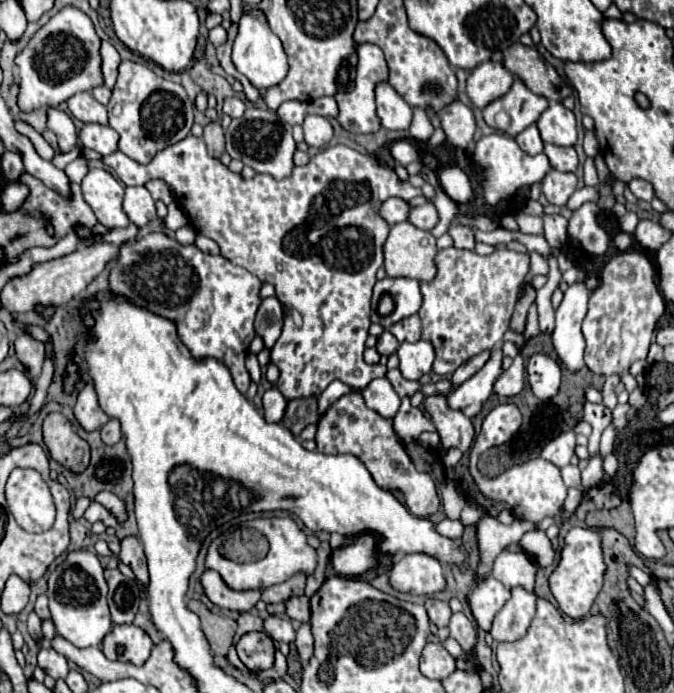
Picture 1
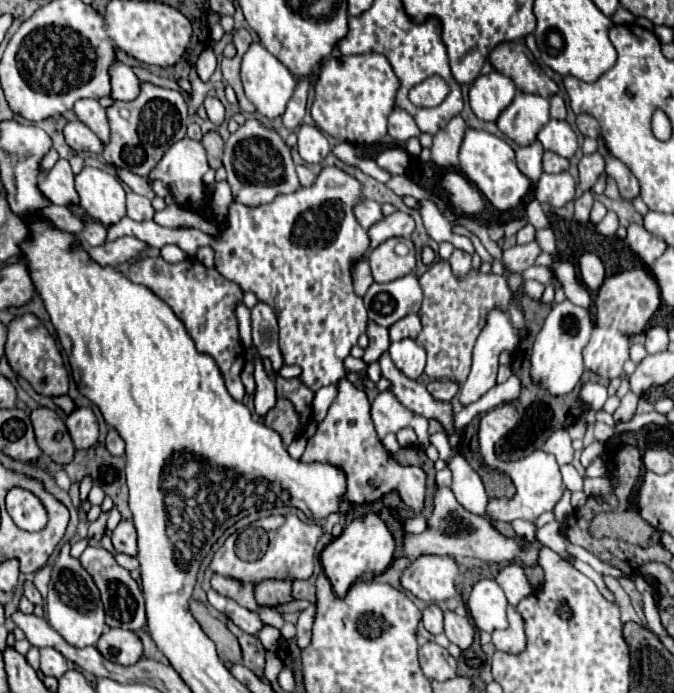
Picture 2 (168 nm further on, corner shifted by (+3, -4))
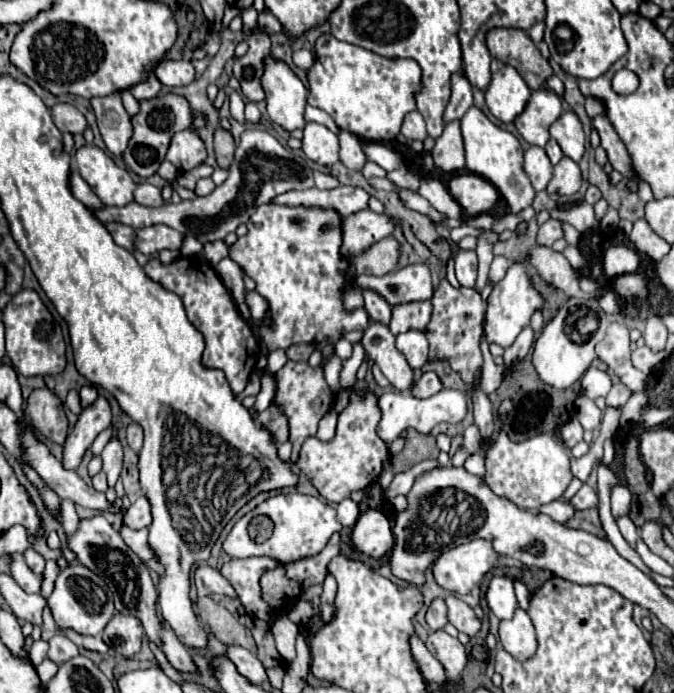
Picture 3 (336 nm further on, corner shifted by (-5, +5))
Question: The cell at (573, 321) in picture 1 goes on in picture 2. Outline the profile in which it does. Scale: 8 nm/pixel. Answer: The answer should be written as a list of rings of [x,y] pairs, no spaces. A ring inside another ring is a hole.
[[[565,300],[561,304],[555,304],[549,316],[545,318],[545,324],[541,332],[537,334],[533,348],[531,348],[531,380],[533,384],[543,386],[553,396],[565,396],[569,394],[581,380],[581,374],[585,372],[583,364],[583,348],[587,346],[587,340],[591,336],[593,322],[587,310],[575,306],[573,302]]]

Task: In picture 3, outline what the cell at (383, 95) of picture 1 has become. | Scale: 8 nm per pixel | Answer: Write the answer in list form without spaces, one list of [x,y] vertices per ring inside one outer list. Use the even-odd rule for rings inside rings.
[[[411,111],[405,115],[403,119],[403,125],[401,125],[401,133],[407,137],[407,139],[419,139],[423,141],[427,137],[427,129],[425,129],[425,121],[421,117],[419,111]]]

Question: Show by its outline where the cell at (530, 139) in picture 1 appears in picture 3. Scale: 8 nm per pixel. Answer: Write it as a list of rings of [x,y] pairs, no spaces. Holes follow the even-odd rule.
[[[529,147],[525,151],[525,171],[535,187],[535,191],[543,191],[553,175],[553,165],[543,147]]]

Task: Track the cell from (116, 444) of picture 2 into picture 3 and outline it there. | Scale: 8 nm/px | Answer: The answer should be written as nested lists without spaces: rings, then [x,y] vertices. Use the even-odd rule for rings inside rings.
[[[131,423],[131,425],[127,427],[127,443],[129,443],[129,447],[131,447],[133,451],[139,453],[139,449],[141,449],[141,445],[143,445],[143,429],[141,429],[137,423]]]

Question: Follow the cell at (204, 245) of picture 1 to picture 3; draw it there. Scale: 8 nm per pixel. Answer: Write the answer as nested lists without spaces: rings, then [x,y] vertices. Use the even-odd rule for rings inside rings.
[[[211,241],[203,249],[203,257],[207,263],[211,263],[211,267],[215,267],[223,257],[227,257],[227,245],[223,241]]]

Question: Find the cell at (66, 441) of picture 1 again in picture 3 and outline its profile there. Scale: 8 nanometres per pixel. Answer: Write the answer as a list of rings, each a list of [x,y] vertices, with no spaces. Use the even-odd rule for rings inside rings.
[[[35,389],[27,401],[25,415],[33,427],[53,443],[63,445],[69,431],[69,421],[63,411],[61,399],[49,389]]]

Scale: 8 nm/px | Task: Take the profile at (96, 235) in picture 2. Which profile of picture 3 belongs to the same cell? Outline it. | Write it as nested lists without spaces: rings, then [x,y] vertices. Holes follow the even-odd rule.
[[[107,223],[105,225],[107,231],[111,233],[113,241],[121,247],[125,247],[127,251],[133,251],[133,237],[135,237],[135,229],[133,227],[127,227],[127,225],[121,225],[121,223]]]

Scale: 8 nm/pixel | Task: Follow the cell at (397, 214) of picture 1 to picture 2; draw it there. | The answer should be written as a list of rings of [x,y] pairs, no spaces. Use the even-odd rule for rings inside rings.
[[[361,200],[357,206],[355,206],[355,220],[359,220],[359,224],[363,228],[369,228],[373,226],[375,222],[379,222],[383,218],[381,214],[381,206],[373,200]]]

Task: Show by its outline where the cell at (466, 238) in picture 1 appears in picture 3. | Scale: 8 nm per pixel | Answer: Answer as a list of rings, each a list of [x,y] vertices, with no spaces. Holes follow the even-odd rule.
[[[461,249],[455,257],[455,273],[463,287],[473,287],[477,281],[477,253]]]

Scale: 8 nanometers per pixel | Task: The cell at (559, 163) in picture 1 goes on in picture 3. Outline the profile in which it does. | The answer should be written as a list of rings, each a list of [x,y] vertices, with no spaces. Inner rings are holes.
[[[549,139],[549,141],[547,141],[545,151],[547,151],[549,161],[551,161],[553,165],[557,165],[557,163],[561,161],[561,157],[563,157],[563,151],[561,151],[561,147],[559,147],[559,143],[557,143],[555,139]]]

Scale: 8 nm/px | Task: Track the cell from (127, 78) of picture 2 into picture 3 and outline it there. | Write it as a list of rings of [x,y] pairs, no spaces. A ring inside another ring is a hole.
[[[151,71],[151,73],[145,77],[145,81],[133,85],[129,91],[133,93],[133,97],[135,97],[137,101],[143,101],[143,99],[151,99],[151,97],[159,95],[159,91],[161,91],[161,83],[159,83],[157,75]]]

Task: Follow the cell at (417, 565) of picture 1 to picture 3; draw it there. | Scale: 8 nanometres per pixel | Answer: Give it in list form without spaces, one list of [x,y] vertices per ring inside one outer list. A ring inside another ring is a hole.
[[[475,539],[439,555],[431,567],[431,573],[439,587],[465,595],[483,579],[489,569],[495,567],[497,559],[499,555],[493,551],[491,541]]]

